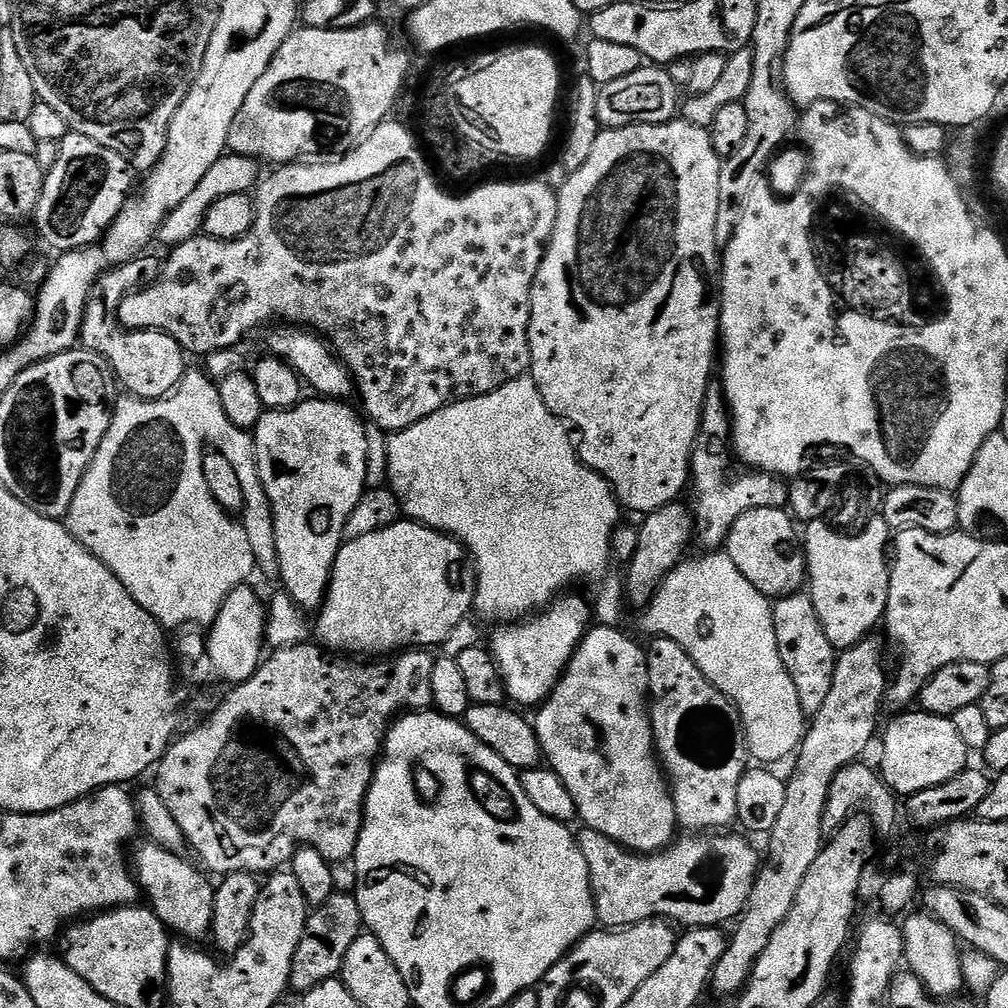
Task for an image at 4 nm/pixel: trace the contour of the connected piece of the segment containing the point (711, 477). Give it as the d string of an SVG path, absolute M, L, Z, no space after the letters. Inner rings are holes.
M709 387L704 399L704 419L700 421L700 436L692 451L690 473L691 491L696 491L694 503L695 535L704 550L720 550L725 547L734 522L750 510L759 508L788 508L788 484L781 477L759 470L744 470L741 476L732 476L728 467L733 457L730 452L730 413L724 399L724 389Z

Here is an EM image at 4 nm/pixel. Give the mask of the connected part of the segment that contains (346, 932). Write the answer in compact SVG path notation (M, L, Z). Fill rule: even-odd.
M333 892L329 900L319 905L308 917L308 925L304 928L302 942L298 942L294 966L290 970L291 991L303 994L314 990L314 986L322 982L337 979L346 958L346 950L354 946L363 928L362 910L355 895L352 892Z

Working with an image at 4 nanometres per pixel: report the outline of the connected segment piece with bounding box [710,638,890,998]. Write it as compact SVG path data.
M876 638L860 640L852 648L843 649L837 655L836 665L834 666L834 686L830 686L830 694L826 697L826 703L822 710L811 717L804 733L804 740L795 753L794 761L796 765L792 768L792 777L786 780L786 803L782 805L782 814L778 814L778 822L774 822L772 831L767 833L768 856L766 852L766 863L756 874L756 881L752 887L752 893L748 899L746 911L739 917L735 925L736 933L731 933L726 954L718 962L716 969L712 971L710 981L711 991L716 991L720 996L732 998L743 989L748 983L748 976L752 972L752 967L758 962L762 950L770 942L774 930L786 918L790 912L790 906L794 904L794 898L798 898L798 886L806 878L806 870L814 866L814 858L826 846L826 837L822 830L822 818L826 814L826 802L830 796L832 783L838 774L846 766L857 763L860 756L872 744L872 739L877 739L876 723L880 720L880 707L885 707L890 683L889 673L884 673L884 648L876 641Z

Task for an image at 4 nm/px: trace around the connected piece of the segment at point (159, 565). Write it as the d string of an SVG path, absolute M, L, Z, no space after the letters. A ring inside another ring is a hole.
M204 370L186 371L180 384L160 400L122 396L111 409L106 436L70 502L66 527L126 586L130 598L165 629L180 628L183 624L211 626L230 590L242 582L239 572L249 549L241 525L214 502L206 478L202 478L204 443L219 436L237 435L238 430L224 416L217 381Z

